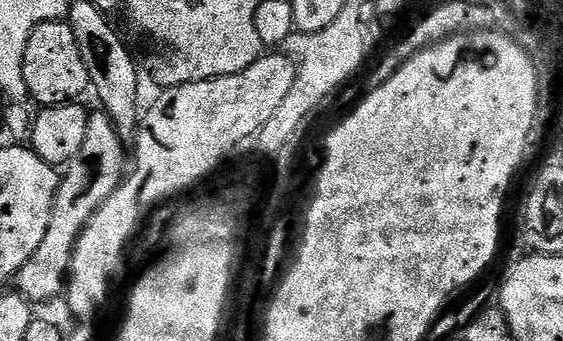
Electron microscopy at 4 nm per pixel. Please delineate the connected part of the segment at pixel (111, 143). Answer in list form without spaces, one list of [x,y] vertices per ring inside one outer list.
[[[96,111],[90,113],[88,119],[88,132],[84,134],[84,143],[80,146],[80,151],[76,151],[76,155],[65,166],[64,172],[61,174],[58,190],[56,191],[56,199],[52,207],[52,219],[48,223],[48,231],[44,235],[44,243],[40,243],[40,247],[36,247],[36,251],[28,259],[28,263],[24,263],[24,267],[16,274],[17,292],[25,297],[31,303],[37,301],[50,301],[53,297],[61,298],[68,284],[68,274],[70,271],[70,256],[74,254],[74,248],[78,242],[78,236],[82,234],[82,228],[92,219],[92,215],[98,210],[102,204],[108,199],[108,195],[112,195],[118,190],[118,186],[124,180],[124,168],[122,169],[122,160],[127,160],[126,155],[122,151],[124,142],[120,134],[116,131],[116,127],[112,123],[112,119],[104,111]]]

